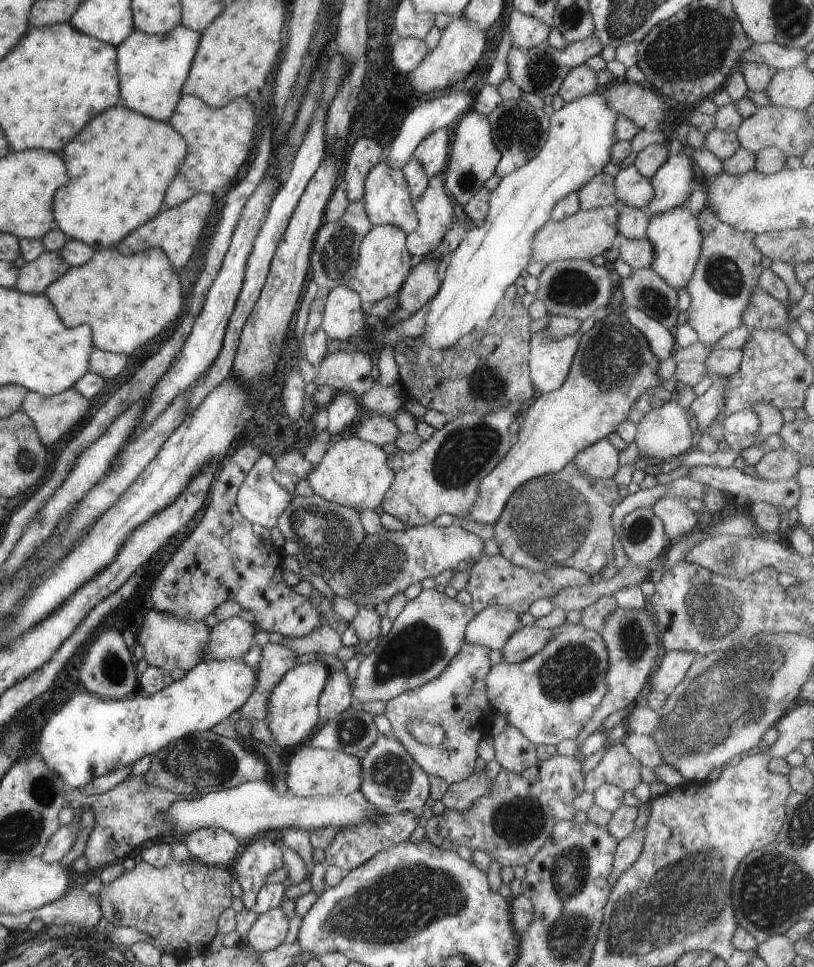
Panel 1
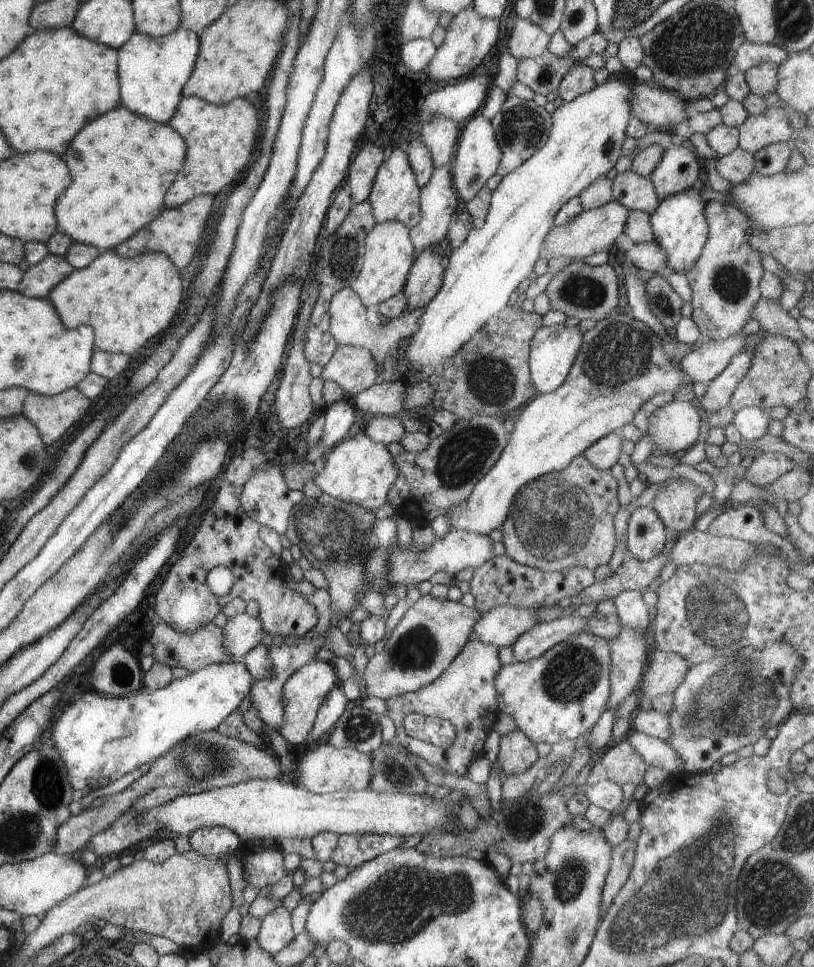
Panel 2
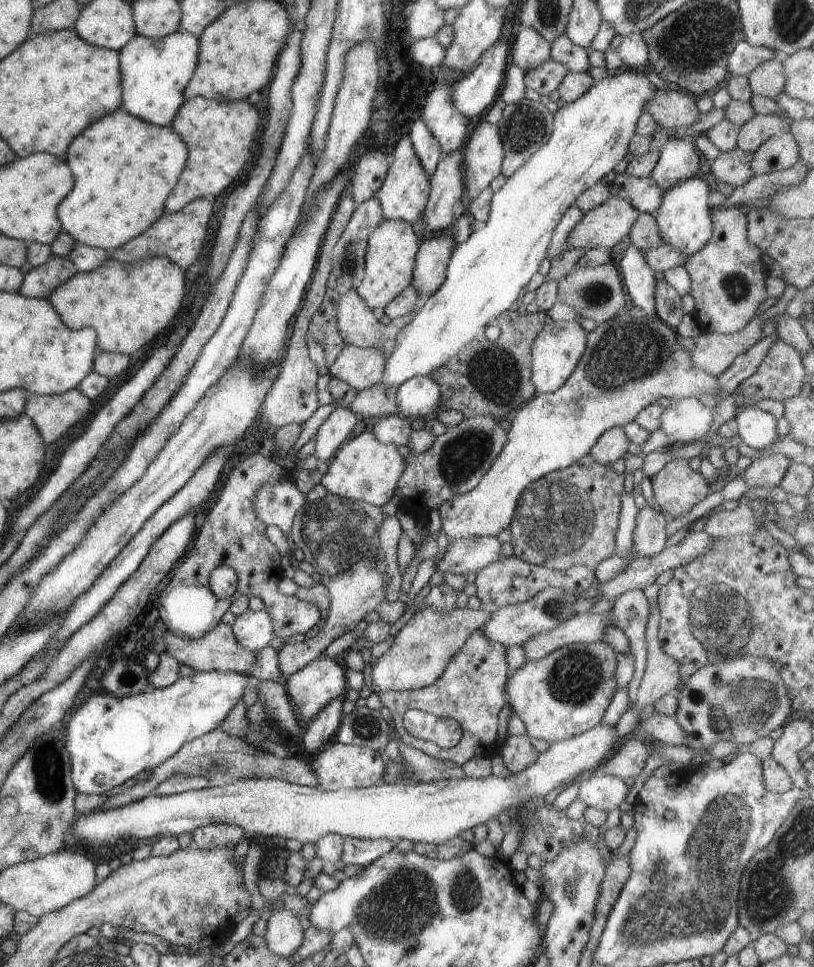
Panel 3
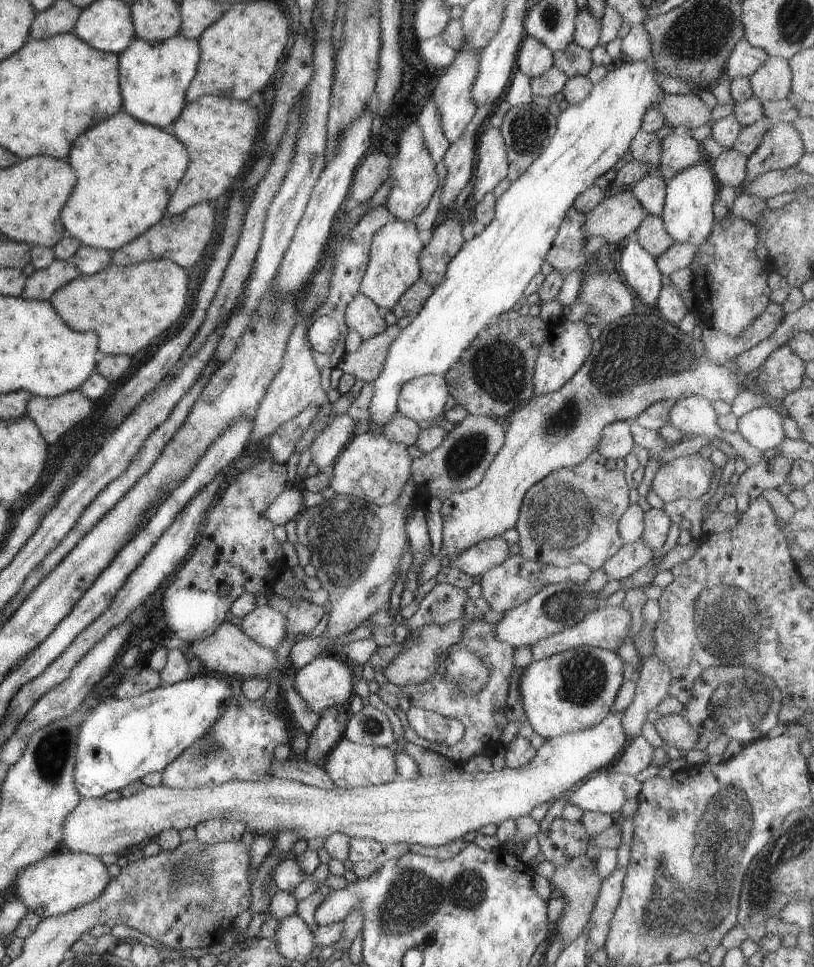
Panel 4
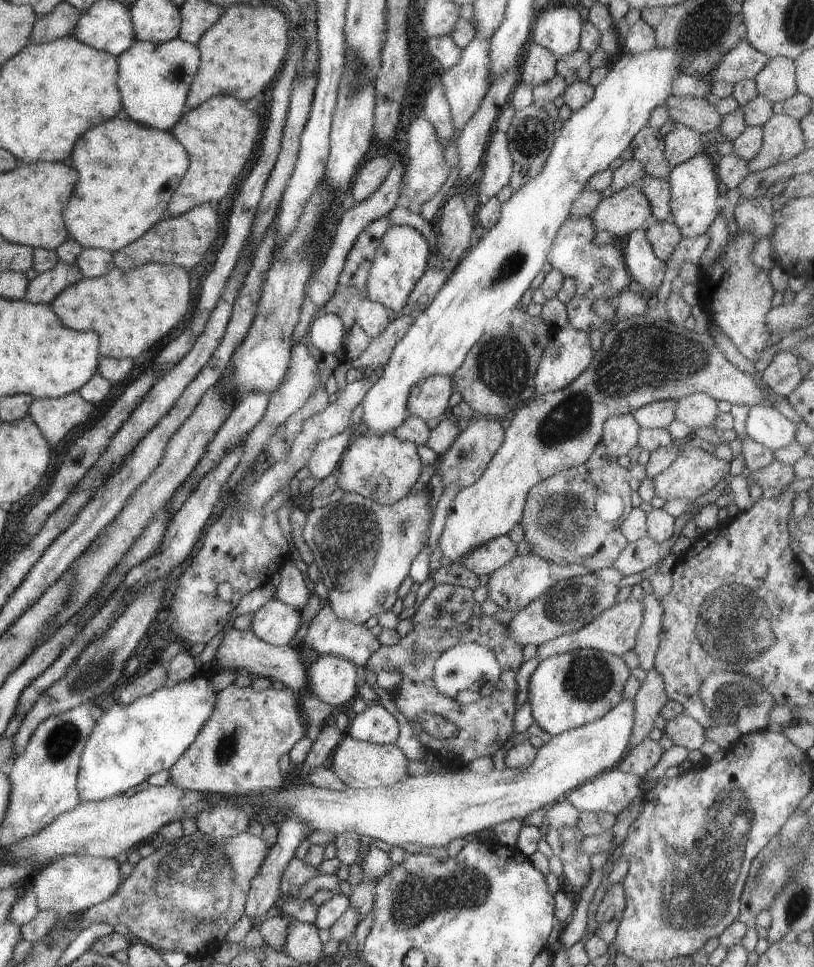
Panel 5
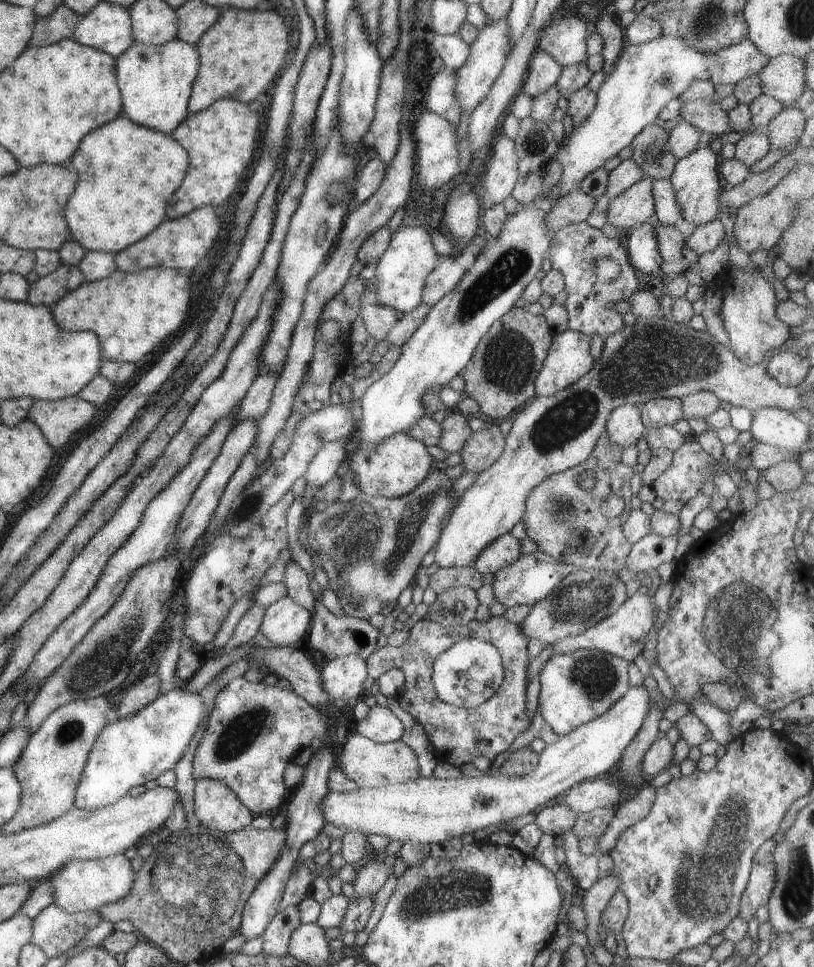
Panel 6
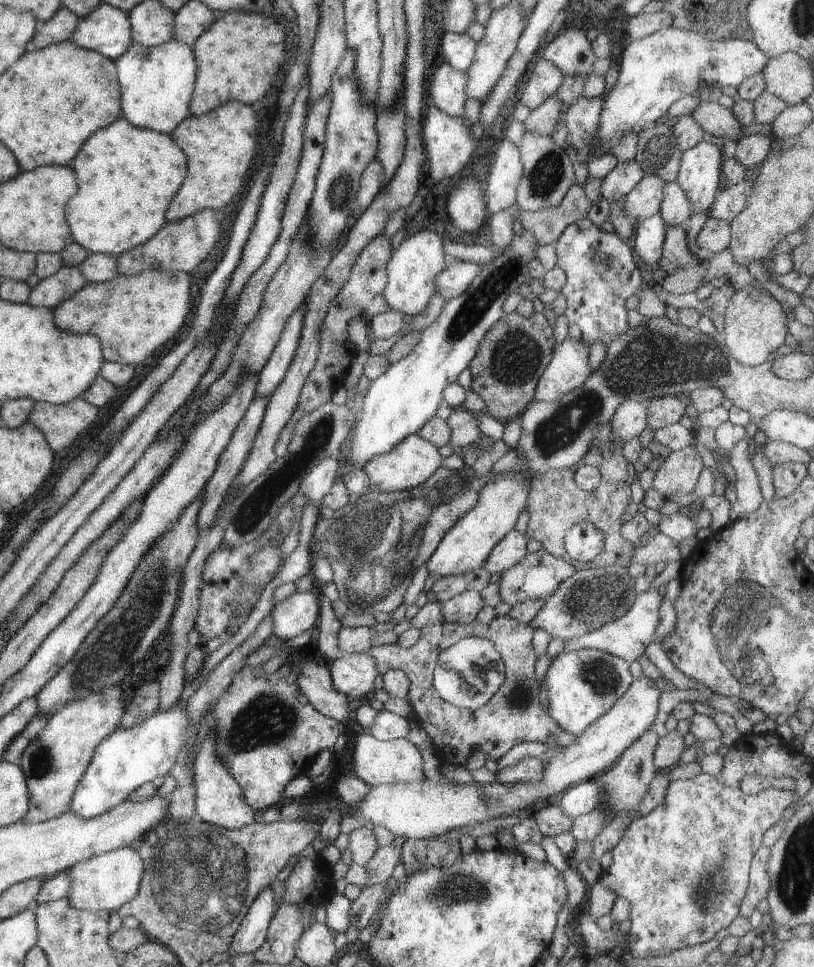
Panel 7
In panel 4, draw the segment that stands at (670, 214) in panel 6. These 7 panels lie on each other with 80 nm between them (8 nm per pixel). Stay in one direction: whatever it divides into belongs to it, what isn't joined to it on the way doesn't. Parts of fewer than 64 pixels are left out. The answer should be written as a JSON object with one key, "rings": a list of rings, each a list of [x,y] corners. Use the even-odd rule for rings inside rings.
{"rings":[[[648,174],[641,178],[633,186],[626,185],[619,190],[630,191],[640,201],[640,204],[651,215],[662,214],[664,210],[664,201],[666,198],[666,185],[663,178],[658,174]]]}

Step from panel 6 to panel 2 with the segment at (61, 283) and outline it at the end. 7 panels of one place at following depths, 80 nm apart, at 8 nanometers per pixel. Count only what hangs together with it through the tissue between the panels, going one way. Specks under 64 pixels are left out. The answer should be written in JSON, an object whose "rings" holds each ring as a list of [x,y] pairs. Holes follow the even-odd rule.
{"rings":[[[50,253],[23,272],[17,291],[27,297],[47,298],[49,292],[70,276],[74,269],[63,256]]]}

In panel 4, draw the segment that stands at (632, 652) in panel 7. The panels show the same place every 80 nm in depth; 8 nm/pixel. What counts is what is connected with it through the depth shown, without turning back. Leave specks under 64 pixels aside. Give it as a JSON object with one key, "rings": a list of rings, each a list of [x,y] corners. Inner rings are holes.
{"rings":[[[602,605],[598,609],[590,610],[587,615],[575,625],[565,628],[561,633],[543,638],[530,645],[534,661],[539,661],[556,653],[570,650],[571,648],[589,646],[600,647],[615,651],[620,643],[632,640],[630,633],[630,613],[624,607]]]}

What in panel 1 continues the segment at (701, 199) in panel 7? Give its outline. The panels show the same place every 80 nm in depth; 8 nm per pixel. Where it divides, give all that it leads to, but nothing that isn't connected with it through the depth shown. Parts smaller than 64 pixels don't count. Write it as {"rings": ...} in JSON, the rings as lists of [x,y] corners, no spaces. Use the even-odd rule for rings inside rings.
{"rings":[[[688,201],[676,207],[674,210],[654,215],[650,218],[646,236],[646,240],[651,244],[655,254],[649,267],[656,272],[669,287],[675,288],[677,292],[680,289],[686,289],[687,284],[690,282],[691,276],[695,271],[695,264],[700,256],[703,239],[703,234],[699,231],[700,228],[697,218],[690,214],[686,208],[687,204]]]}

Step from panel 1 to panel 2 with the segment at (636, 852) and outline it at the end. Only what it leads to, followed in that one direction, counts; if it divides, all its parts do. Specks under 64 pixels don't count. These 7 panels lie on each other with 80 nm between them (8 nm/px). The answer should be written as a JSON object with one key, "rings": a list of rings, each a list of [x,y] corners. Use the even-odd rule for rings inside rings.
{"rings":[[[626,839],[624,842],[613,846],[611,852],[610,870],[604,880],[602,890],[601,913],[604,916],[606,910],[614,898],[618,896],[620,888],[626,884],[628,875],[632,872],[635,860],[636,841]]]}

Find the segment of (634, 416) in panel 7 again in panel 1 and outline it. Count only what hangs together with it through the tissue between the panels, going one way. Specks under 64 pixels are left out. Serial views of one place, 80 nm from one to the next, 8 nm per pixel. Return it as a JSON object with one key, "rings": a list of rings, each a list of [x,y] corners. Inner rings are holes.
{"rings":[[[608,438],[600,439],[578,453],[573,462],[592,479],[612,479],[621,467],[618,463],[618,453]]]}

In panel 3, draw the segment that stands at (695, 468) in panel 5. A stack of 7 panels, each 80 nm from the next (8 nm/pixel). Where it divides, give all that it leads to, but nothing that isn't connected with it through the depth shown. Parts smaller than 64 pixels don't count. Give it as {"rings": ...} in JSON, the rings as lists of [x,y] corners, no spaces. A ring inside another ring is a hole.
{"rings":[[[676,458],[651,478],[656,508],[664,512],[668,521],[686,515],[710,494],[706,478],[692,470],[689,461]]]}

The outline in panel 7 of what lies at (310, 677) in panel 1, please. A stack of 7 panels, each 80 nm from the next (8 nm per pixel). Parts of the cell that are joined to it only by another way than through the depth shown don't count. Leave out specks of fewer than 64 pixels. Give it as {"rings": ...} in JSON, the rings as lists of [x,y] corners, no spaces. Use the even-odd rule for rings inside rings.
{"rings":[[[352,653],[340,656],[330,666],[330,676],[334,688],[348,698],[366,698],[373,693],[373,681],[377,672],[377,664],[369,653]]]}

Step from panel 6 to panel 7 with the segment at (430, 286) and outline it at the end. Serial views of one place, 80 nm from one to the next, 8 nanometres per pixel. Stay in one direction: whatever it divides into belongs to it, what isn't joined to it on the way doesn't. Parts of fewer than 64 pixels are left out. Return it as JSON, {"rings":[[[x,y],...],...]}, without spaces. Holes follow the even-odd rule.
{"rings":[[[449,260],[445,269],[435,278],[435,294],[441,296],[440,302],[450,300],[464,292],[480,269],[480,264],[471,261]]]}

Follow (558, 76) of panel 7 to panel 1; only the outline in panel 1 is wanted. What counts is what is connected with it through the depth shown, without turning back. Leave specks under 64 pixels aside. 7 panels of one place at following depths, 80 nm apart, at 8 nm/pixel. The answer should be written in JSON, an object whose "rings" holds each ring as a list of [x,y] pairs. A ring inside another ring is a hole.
{"rings":[[[516,8],[510,14],[508,28],[512,34],[512,46],[521,49],[529,49],[544,43],[551,29],[542,19],[524,14]]]}

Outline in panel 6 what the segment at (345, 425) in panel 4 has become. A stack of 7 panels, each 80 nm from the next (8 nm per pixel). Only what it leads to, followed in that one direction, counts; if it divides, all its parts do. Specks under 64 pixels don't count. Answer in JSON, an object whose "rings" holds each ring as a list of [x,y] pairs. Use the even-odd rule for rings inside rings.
{"rings":[[[327,441],[312,457],[303,478],[306,484],[314,484],[315,489],[326,484],[331,478],[340,476],[348,460],[345,445],[339,441]]]}

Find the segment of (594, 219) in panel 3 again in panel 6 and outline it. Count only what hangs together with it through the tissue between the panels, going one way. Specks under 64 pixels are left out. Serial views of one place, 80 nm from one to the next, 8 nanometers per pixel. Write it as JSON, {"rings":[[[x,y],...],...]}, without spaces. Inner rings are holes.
{"rings":[[[645,177],[611,199],[606,220],[617,228],[619,234],[625,234],[653,220],[654,214],[653,180]]]}

